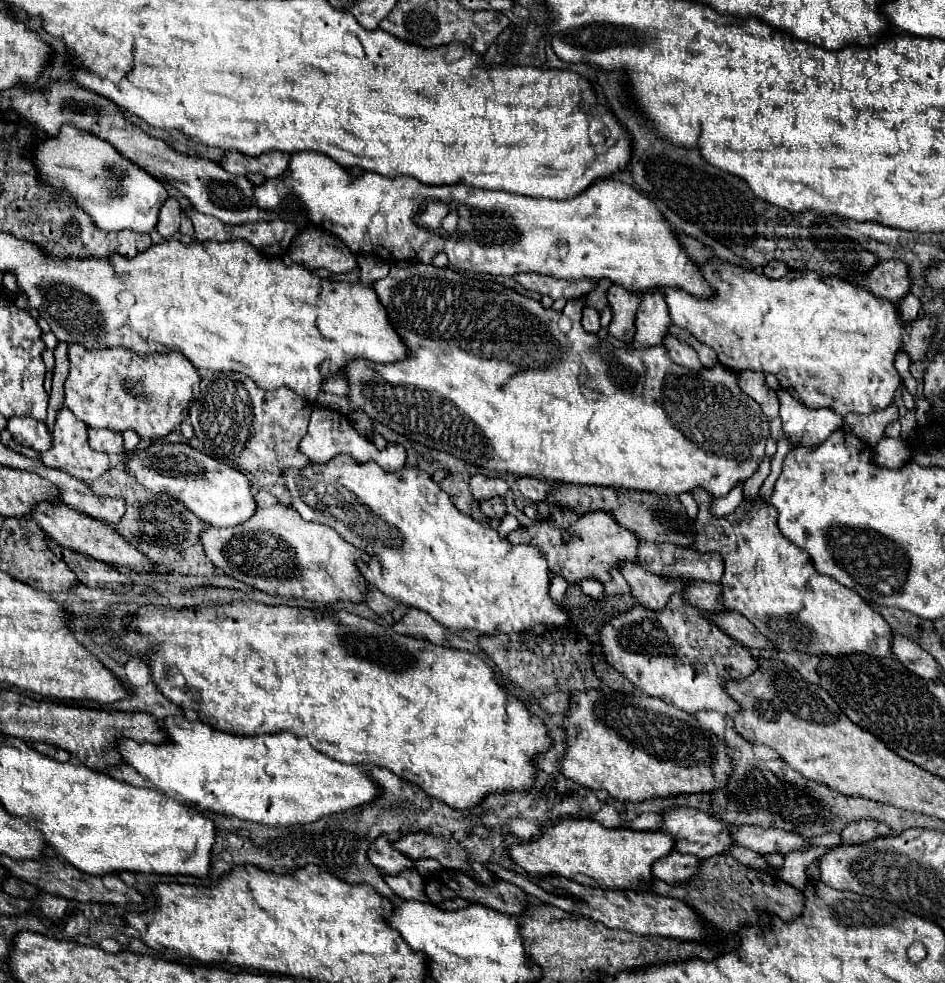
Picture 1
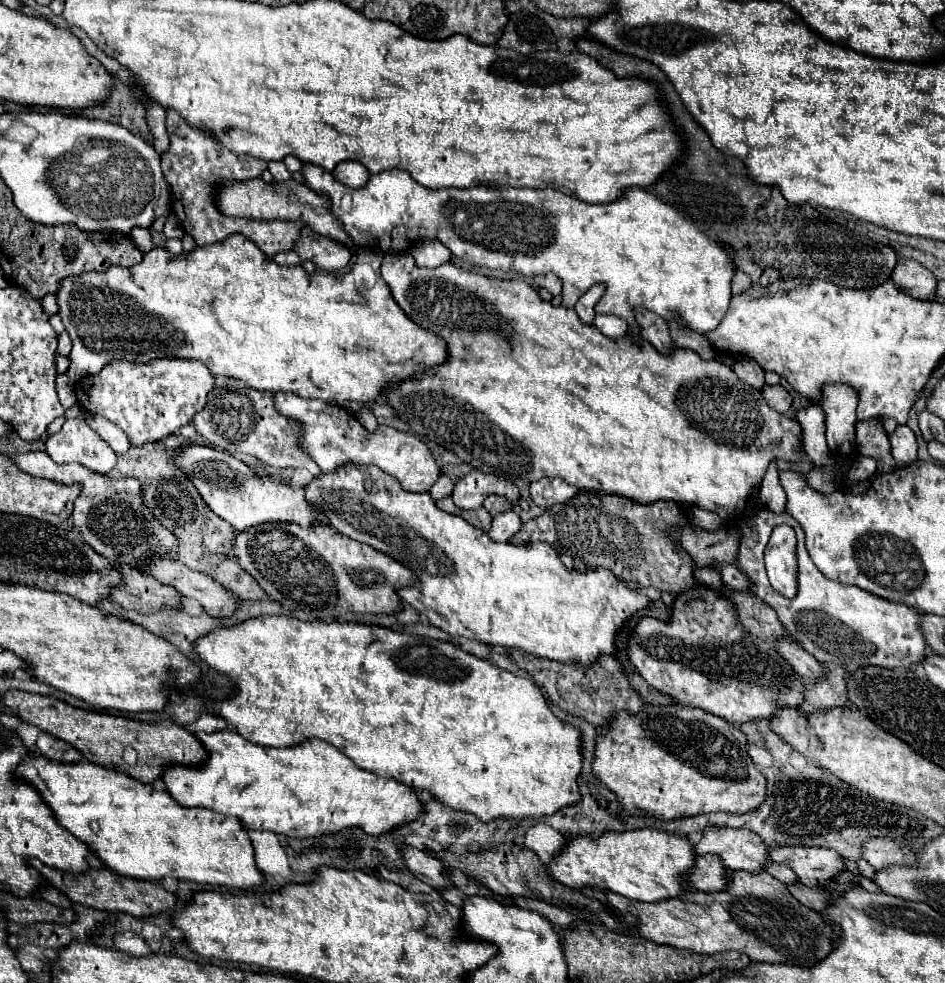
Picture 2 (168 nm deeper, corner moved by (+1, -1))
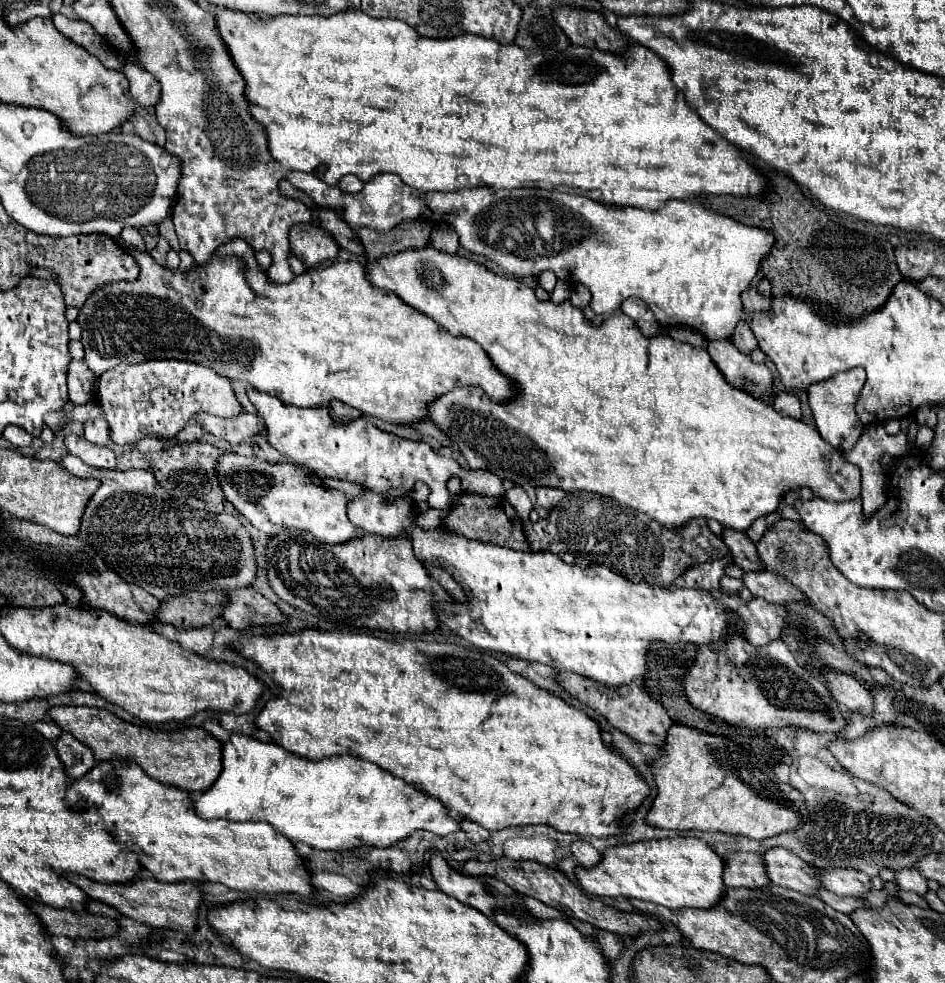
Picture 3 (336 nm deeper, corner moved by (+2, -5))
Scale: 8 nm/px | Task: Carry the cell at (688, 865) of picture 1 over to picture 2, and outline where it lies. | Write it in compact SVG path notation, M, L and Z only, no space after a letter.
M704 854L696 858L696 866L688 876L688 890L702 890L702 892L718 892L728 888L726 866L722 864L720 856Z

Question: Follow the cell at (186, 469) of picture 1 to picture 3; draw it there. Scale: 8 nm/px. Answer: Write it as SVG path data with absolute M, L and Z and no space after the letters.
M223 454L217 460L217 482L225 500L247 518L257 530L273 536L279 532L307 534L311 532L319 542L339 544L361 536L345 512L347 496L327 488L315 472L309 472L291 462L263 462L255 456Z

